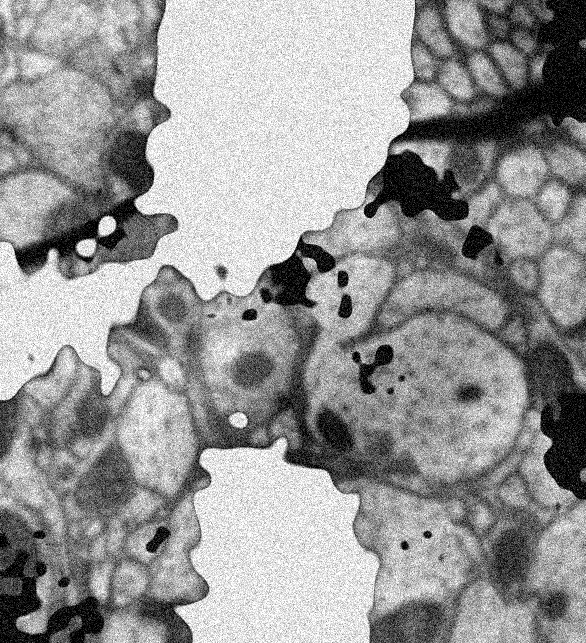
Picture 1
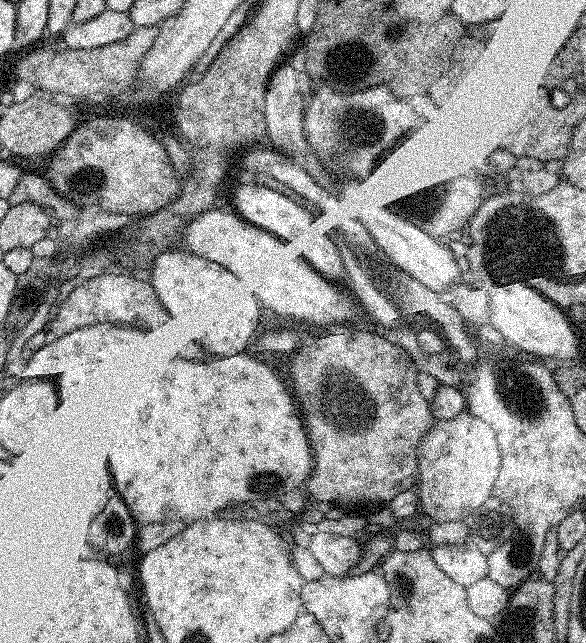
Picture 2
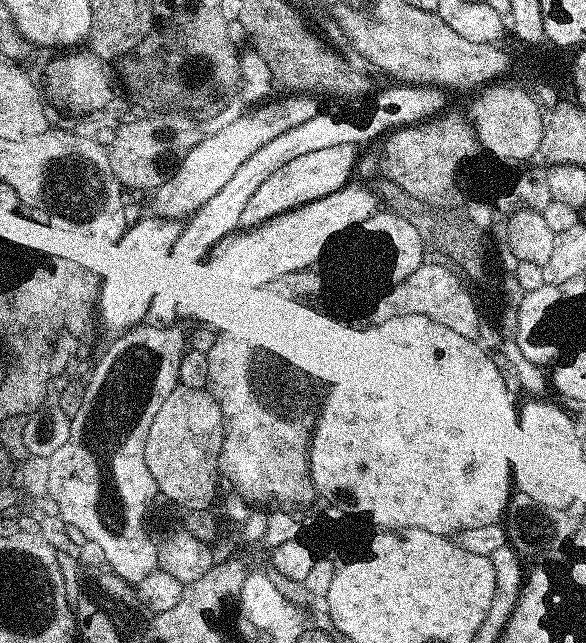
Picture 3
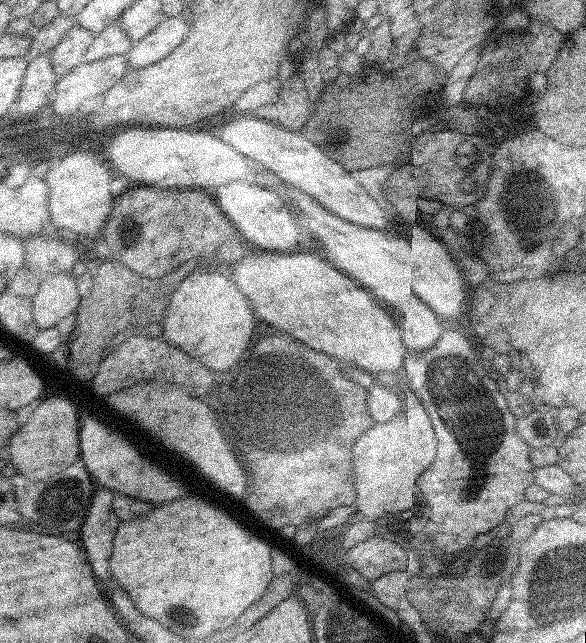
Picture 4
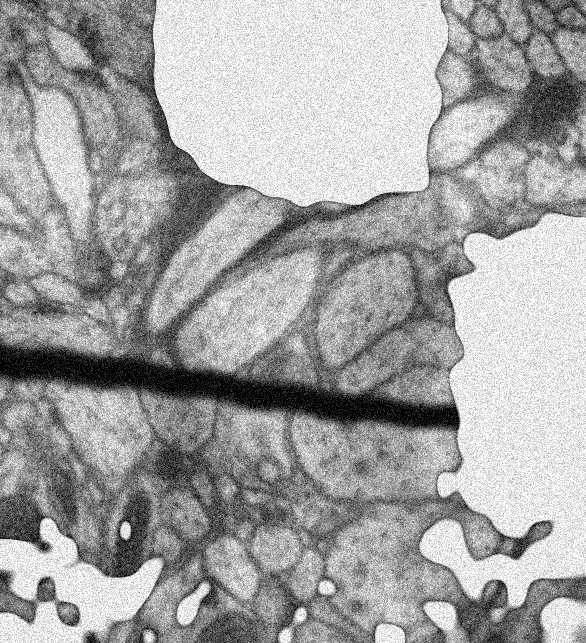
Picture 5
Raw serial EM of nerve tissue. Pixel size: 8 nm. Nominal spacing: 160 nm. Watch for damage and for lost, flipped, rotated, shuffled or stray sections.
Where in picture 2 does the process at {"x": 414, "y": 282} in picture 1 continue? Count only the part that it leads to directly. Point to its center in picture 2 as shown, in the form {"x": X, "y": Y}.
{"x": 127, "y": 301}

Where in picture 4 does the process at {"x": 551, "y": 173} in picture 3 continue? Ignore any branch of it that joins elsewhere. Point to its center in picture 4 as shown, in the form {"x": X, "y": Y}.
{"x": 2, "y": 252}

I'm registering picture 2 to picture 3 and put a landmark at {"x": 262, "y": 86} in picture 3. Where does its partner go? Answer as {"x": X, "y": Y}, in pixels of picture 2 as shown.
{"x": 281, "y": 92}

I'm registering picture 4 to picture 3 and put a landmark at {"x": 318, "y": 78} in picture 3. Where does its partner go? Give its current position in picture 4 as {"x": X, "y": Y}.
{"x": 264, "y": 123}

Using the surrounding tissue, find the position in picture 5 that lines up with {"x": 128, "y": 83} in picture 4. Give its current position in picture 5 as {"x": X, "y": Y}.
{"x": 465, "y": 66}

